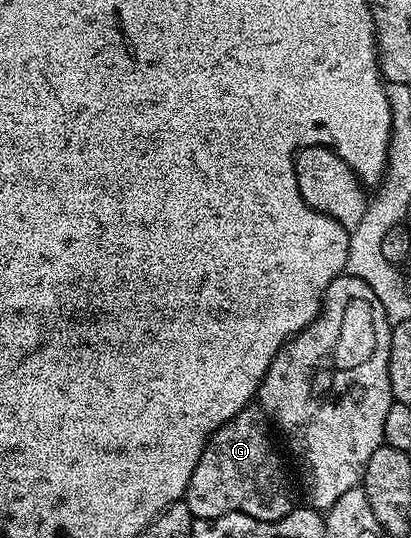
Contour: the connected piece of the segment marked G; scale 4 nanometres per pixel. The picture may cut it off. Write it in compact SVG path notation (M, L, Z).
M256 410L240 412L230 422L226 422L209 438L204 447L202 458L198 458L198 466L194 466L194 474L190 474L190 482L186 493L188 509L198 520L213 520L222 514L241 512L255 520L281 520L294 507L292 492L288 489L288 480L284 477L284 468L280 465L280 456L272 452L272 440L264 429L265 421Z

